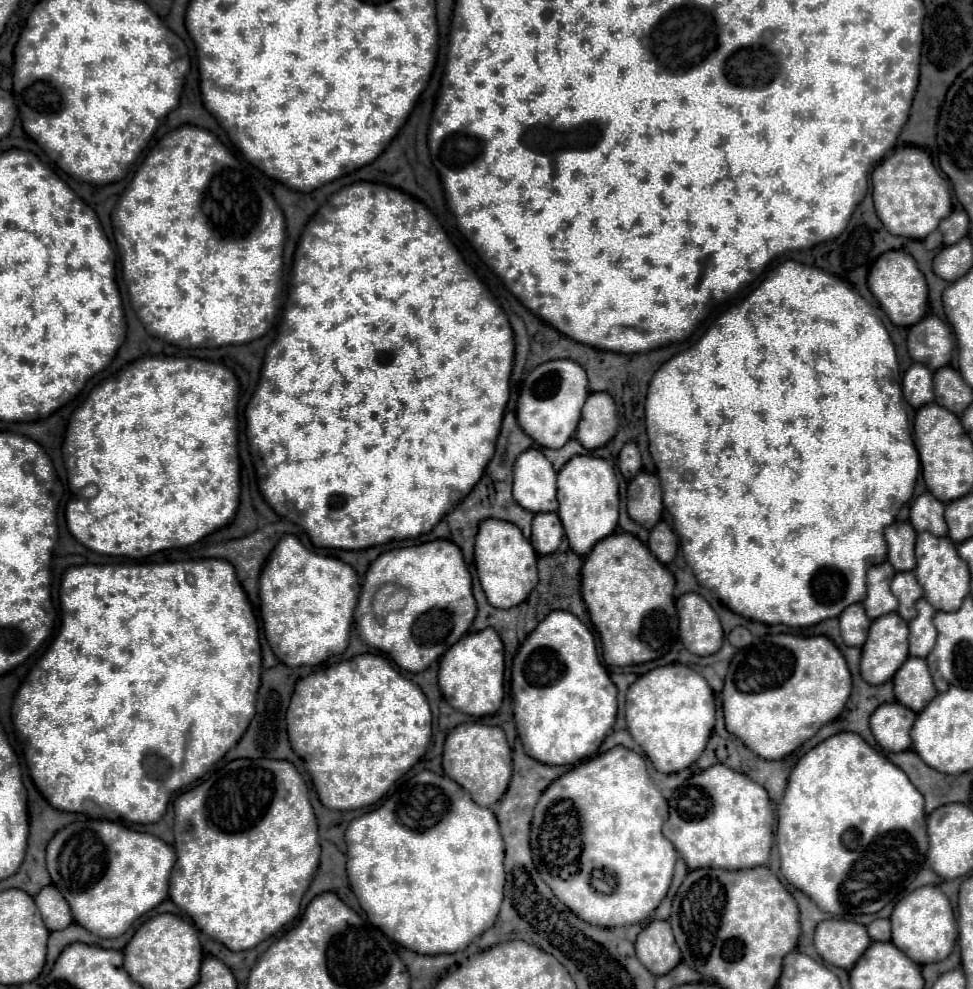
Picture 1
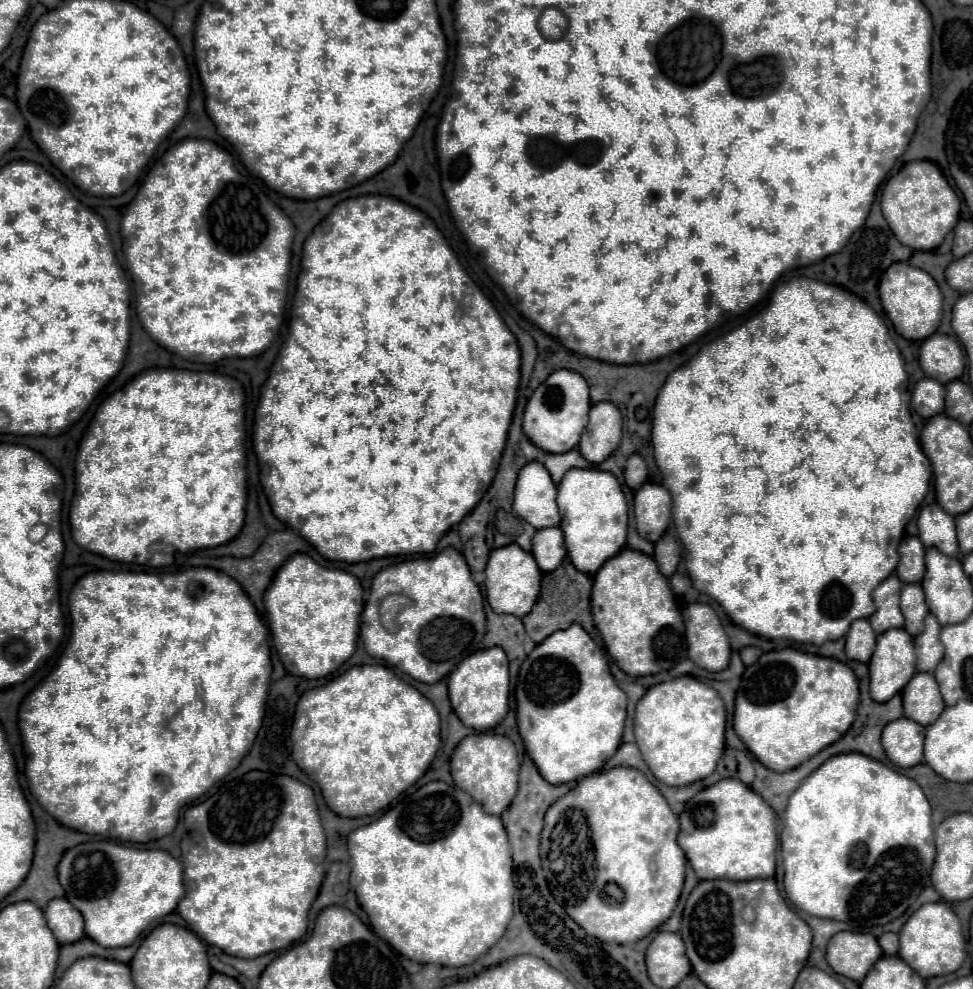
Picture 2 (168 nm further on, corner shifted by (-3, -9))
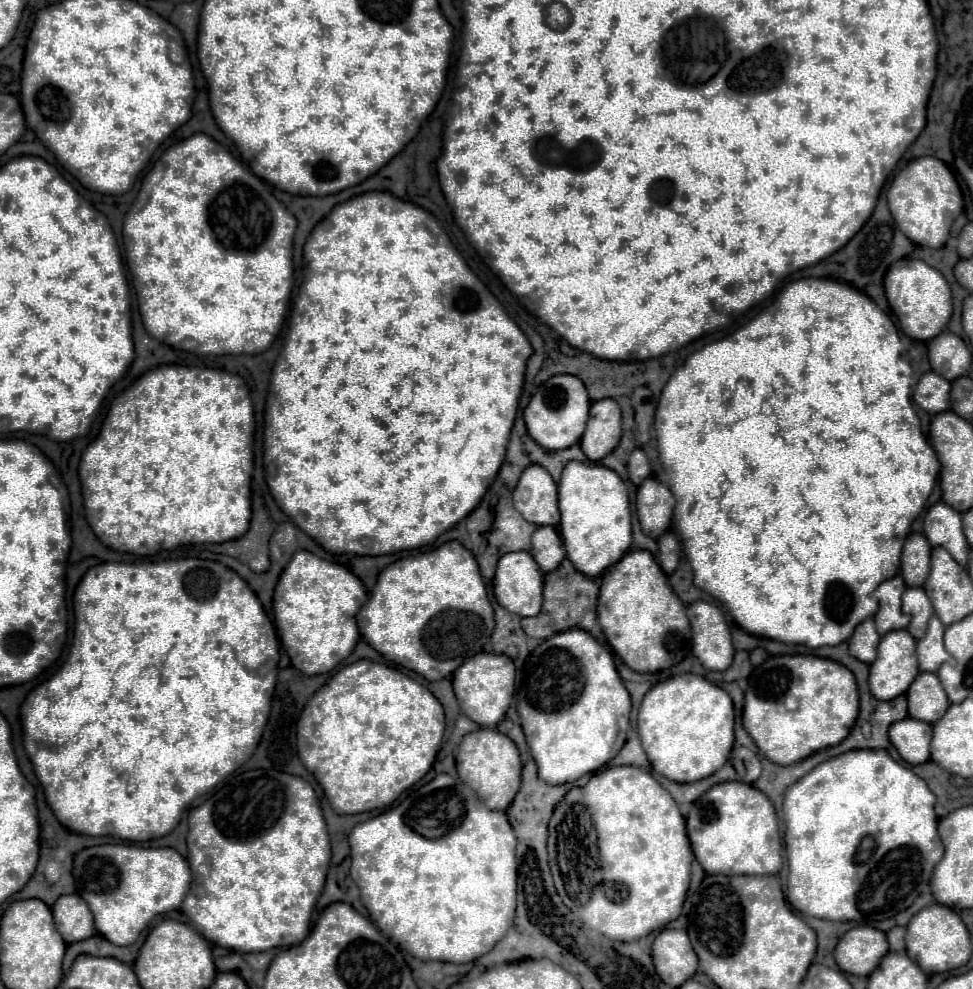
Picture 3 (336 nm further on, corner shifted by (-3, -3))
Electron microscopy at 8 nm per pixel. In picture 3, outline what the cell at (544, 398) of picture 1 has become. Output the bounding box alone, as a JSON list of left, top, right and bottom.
[524,376,590,450]

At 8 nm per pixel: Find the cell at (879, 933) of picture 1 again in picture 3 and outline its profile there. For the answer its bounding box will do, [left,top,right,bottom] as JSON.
[886,926,906,952]

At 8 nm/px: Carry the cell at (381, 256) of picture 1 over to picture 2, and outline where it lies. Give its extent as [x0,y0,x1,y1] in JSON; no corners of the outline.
[252,194,520,562]

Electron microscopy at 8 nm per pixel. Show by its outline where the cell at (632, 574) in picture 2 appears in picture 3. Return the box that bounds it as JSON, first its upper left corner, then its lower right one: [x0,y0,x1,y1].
[598,550,690,672]

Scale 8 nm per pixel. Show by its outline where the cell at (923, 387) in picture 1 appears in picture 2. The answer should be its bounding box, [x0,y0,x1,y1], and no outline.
[912,378,944,418]

